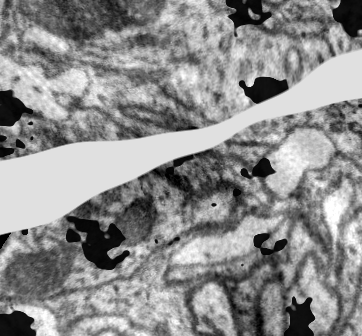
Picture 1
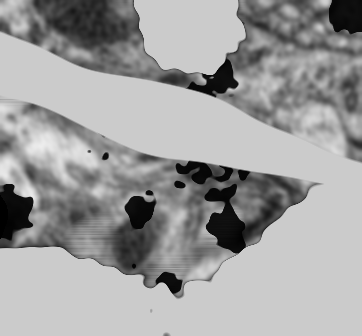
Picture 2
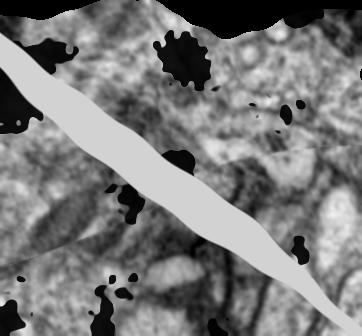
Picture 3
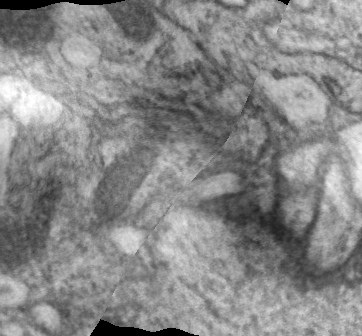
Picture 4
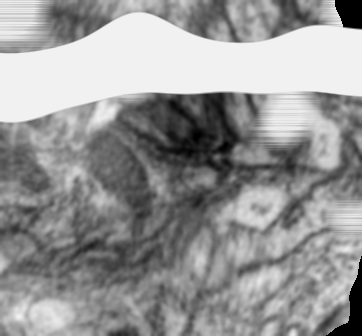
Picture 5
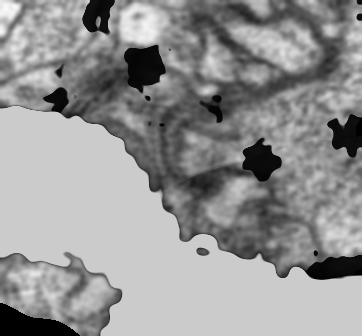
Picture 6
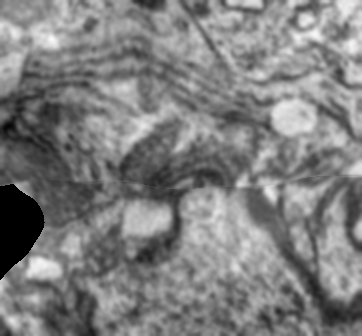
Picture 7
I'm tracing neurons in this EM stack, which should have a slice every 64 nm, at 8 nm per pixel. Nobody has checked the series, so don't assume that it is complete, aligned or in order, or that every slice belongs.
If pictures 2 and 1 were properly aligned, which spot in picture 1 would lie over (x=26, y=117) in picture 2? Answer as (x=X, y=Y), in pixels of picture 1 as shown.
(x=15, y=56)

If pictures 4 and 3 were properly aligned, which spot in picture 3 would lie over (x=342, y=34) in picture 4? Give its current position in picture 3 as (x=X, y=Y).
(x=290, y=85)

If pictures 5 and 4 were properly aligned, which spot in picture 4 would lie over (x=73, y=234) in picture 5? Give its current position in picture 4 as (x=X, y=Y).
(x=90, y=117)

